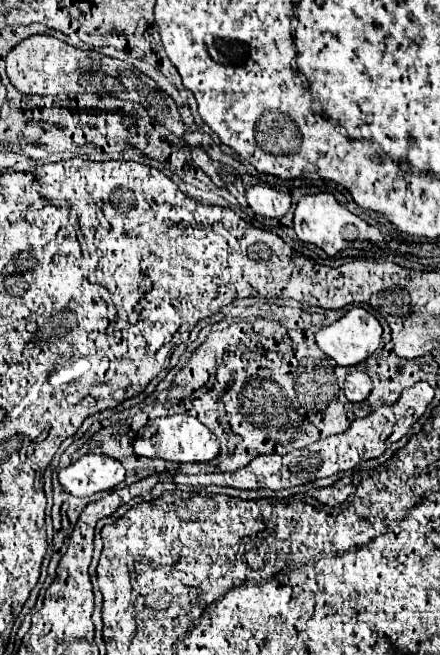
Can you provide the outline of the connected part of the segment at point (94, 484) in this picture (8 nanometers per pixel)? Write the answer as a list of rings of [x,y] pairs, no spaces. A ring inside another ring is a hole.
[[[84,455],[66,469],[58,471],[62,491],[74,497],[88,497],[100,491],[110,491],[124,481],[120,461],[106,455]]]

